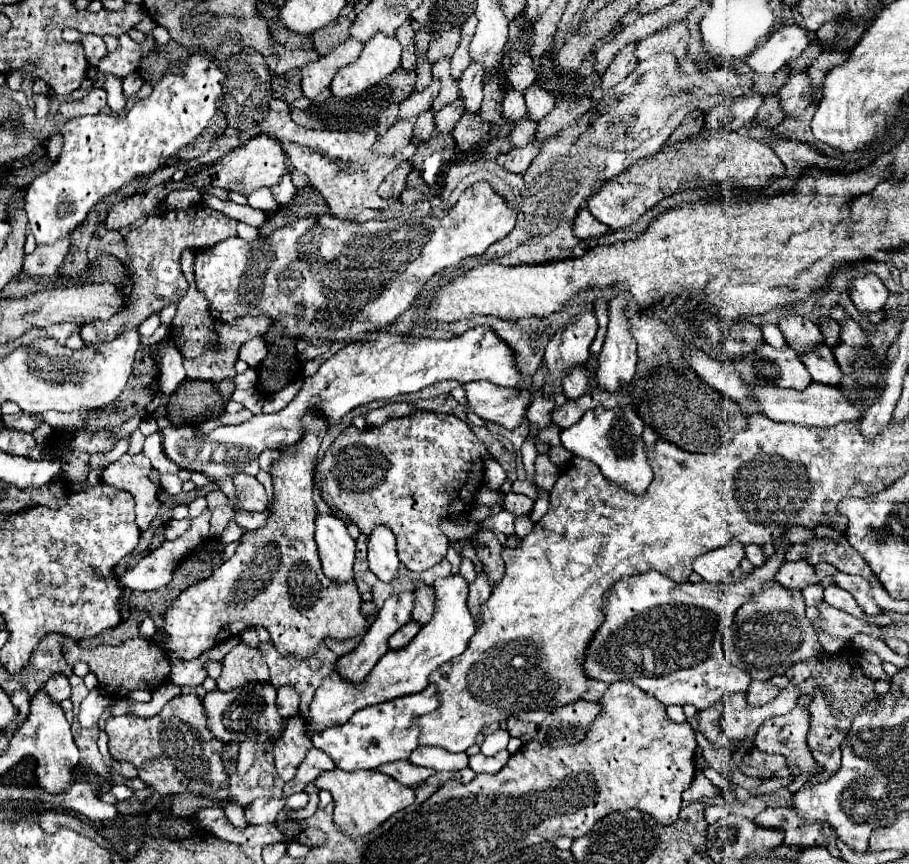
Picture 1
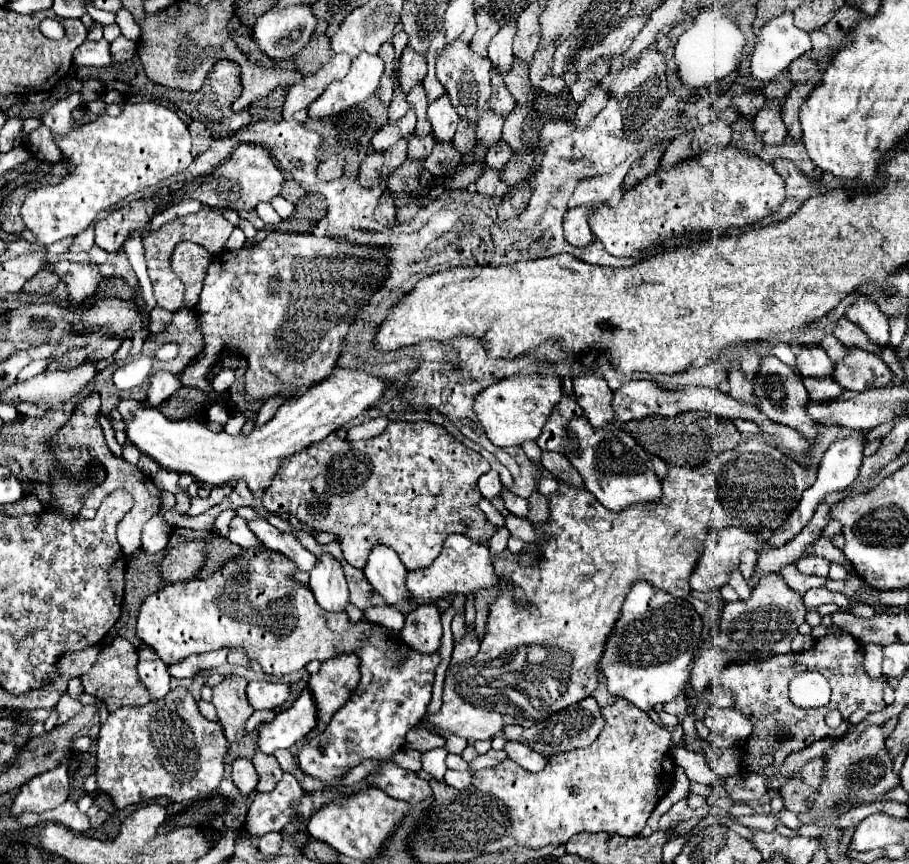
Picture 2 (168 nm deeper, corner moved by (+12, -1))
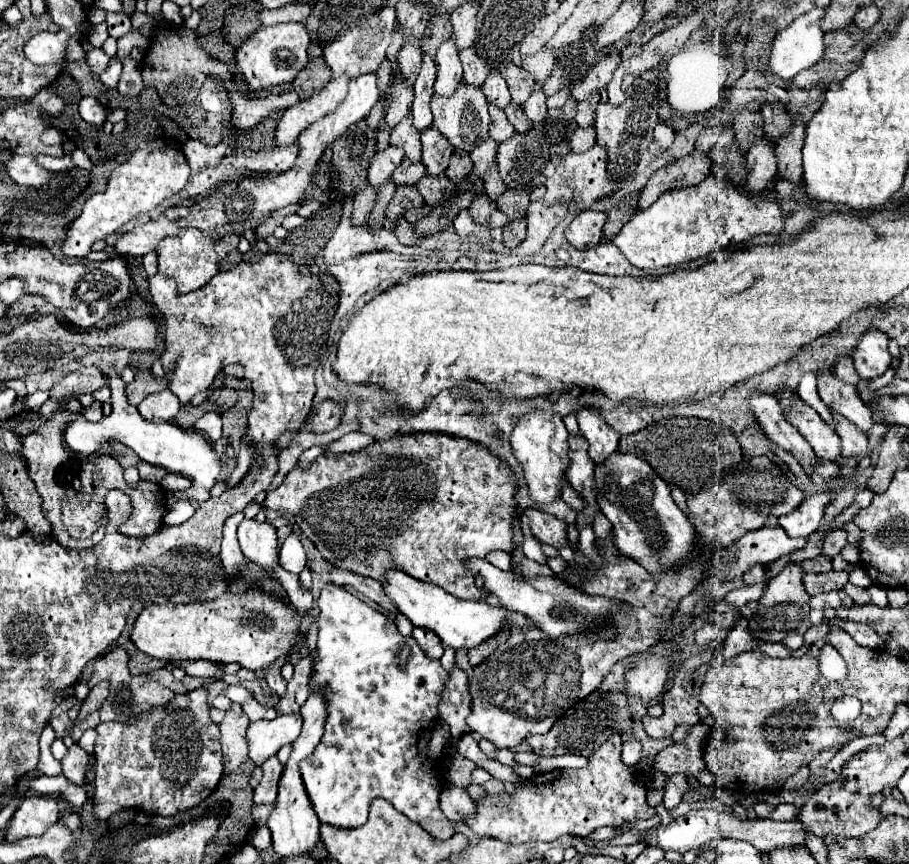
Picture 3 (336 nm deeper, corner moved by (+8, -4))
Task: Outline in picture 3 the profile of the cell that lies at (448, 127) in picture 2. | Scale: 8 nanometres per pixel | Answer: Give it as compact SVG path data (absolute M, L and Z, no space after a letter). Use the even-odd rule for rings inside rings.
M433 125L427 127L421 135L421 143L423 143L423 165L427 167L429 175L441 175L447 165L449 165L449 157L453 153L451 145L447 145L447 137L443 137Z

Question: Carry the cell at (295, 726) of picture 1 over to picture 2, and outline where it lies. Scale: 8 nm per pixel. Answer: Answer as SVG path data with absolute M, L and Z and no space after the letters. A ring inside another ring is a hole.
M257 752L253 758L253 764L259 774L259 784L257 784L255 792L271 792L277 786L279 778L283 776L279 762L275 760L275 756L267 756L267 754Z

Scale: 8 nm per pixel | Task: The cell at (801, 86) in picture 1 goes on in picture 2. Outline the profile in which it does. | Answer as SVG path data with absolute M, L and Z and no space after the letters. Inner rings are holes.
M771 102L769 106L765 106L757 116L755 116L755 132L761 136L763 144L765 146L771 146L771 144L783 144L785 136L787 136L787 130L783 126L783 120L781 120L781 108Z

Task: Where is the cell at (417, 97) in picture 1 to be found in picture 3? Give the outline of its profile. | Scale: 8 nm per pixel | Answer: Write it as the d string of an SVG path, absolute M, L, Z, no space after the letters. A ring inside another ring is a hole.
M391 145L387 151L375 153L371 159L371 167L369 167L369 175L367 181L377 189L381 187L385 181L391 179L393 171L399 167L399 163L403 161L403 149L399 149L397 145Z

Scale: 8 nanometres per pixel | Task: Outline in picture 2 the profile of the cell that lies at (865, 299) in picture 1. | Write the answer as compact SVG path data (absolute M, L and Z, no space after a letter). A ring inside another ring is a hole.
M859 296L857 302L849 306L847 318L857 324L869 340L881 346L889 344L889 318L867 296Z

